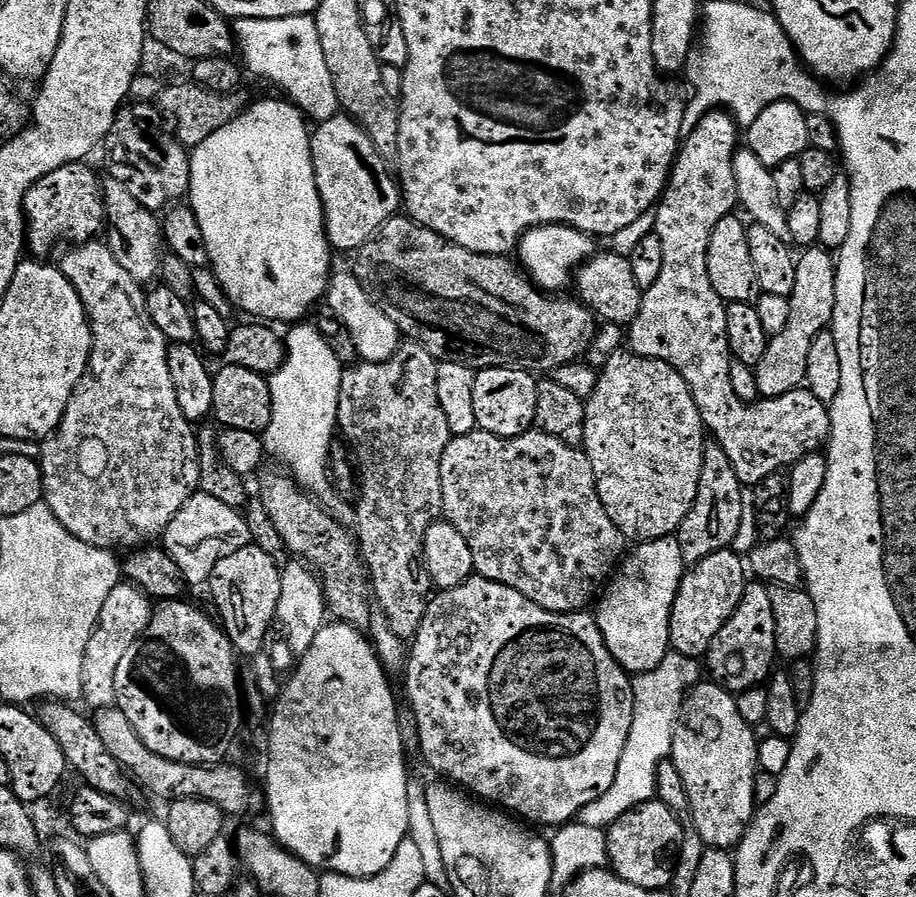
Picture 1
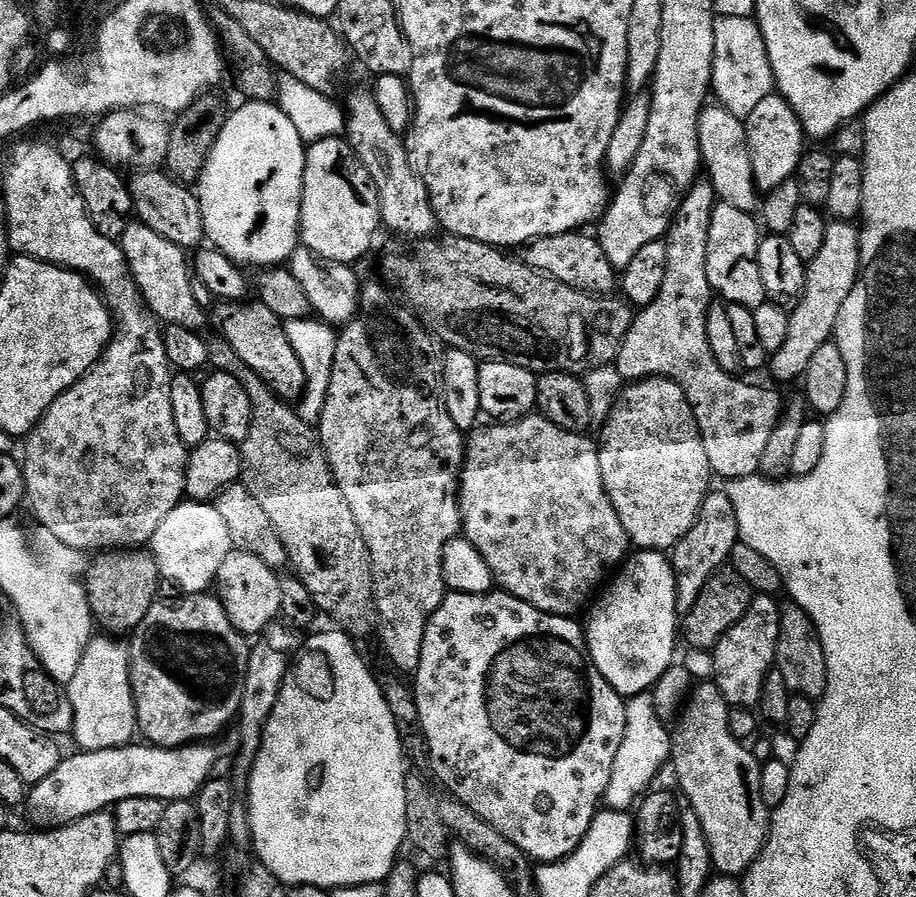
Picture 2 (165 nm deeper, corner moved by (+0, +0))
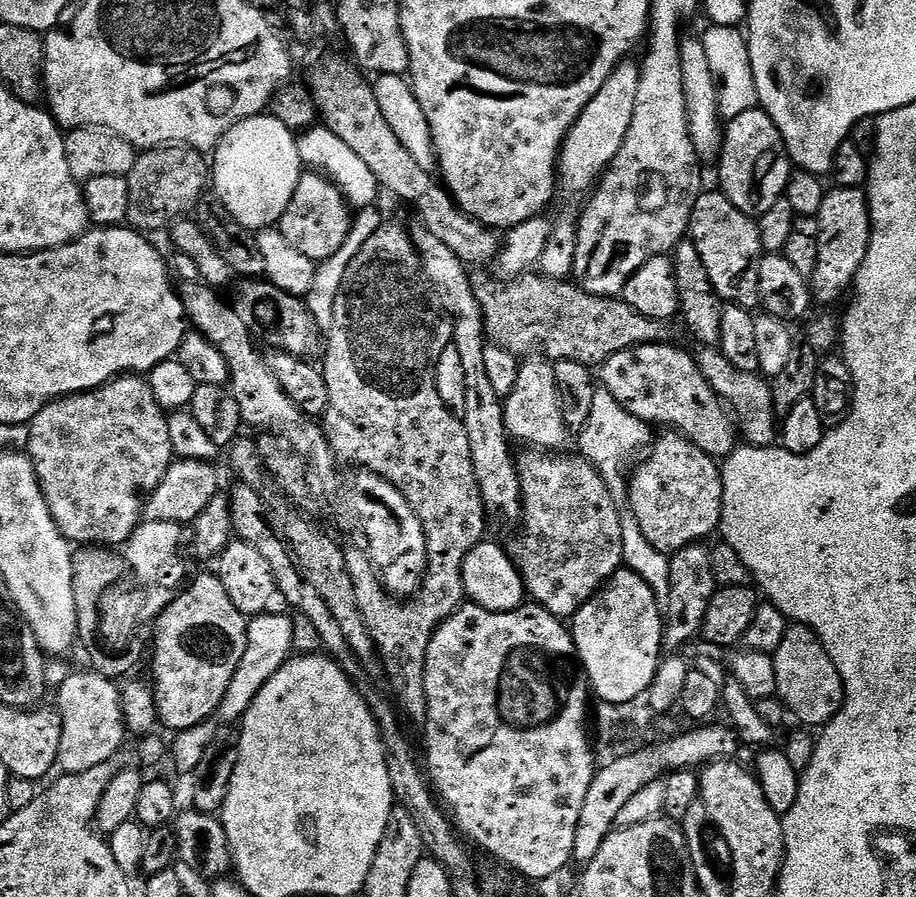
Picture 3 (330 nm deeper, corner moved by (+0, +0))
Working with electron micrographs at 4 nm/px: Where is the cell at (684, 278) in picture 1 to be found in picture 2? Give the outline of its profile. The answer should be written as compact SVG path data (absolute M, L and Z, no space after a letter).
M696 182L688 189L680 207L676 209L666 233L666 272L657 297L650 306L639 309L633 315L632 325L618 350L614 361L621 381L635 382L649 376L667 376L686 394L690 406L694 410L694 418L698 422L698 430L702 434L702 446L706 446L706 458L710 458L710 466L717 477L724 482L738 478L757 475L762 462L762 449L766 446L774 426L780 421L780 413L784 410L784 400L772 388L759 388L756 384L747 384L744 380L736 380L733 373L724 372L722 366L710 354L710 342L706 342L706 314L713 299L712 287L706 278L706 242L710 214L718 203L716 192L708 182Z

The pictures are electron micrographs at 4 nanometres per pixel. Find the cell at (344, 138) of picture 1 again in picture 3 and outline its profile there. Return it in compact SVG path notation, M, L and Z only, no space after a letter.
M308 170L301 175L294 198L290 198L290 206L286 206L278 227L294 250L306 254L306 258L323 262L343 253L340 251L352 232L352 215L353 209L344 199L343 192L327 176Z

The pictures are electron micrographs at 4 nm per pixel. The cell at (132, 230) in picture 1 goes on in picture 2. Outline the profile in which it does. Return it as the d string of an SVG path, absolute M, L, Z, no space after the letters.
M129 222L118 243L124 251L134 282L140 288L144 305L152 311L161 325L186 326L186 330L200 332L207 326L208 320L210 324L209 313L208 316L204 313L207 312L205 305L194 298L194 276L190 271L190 260L185 249L174 246L174 242L166 242L166 238L154 234L150 226L139 222Z

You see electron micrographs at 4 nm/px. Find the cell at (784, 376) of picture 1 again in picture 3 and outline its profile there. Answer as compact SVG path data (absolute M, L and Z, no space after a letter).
M842 188L825 191L819 214L818 266L810 277L810 291L815 303L832 304L844 291L853 287L858 270L868 253L872 237L872 219L868 209L868 194L864 188Z

